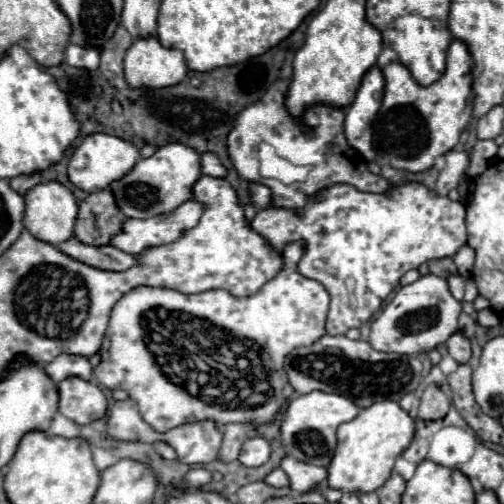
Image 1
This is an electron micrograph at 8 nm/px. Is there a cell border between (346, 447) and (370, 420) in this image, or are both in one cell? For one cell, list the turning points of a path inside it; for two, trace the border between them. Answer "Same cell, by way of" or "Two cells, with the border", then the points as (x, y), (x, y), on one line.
Same cell, by way of (357, 435)

